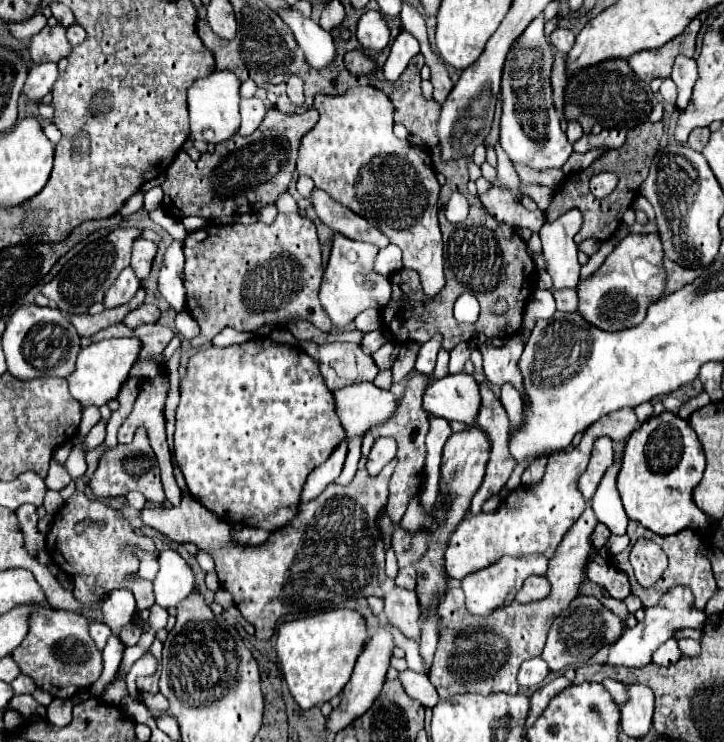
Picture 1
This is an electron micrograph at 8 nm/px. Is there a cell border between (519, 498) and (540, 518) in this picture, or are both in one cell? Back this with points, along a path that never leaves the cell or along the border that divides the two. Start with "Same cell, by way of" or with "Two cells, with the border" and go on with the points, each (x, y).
Same cell, by way of (533, 505)

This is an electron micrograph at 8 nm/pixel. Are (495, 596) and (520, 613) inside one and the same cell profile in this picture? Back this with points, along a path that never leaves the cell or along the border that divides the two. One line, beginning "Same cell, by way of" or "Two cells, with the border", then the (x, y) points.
Two cells, with the border (461, 587), (464, 592), (467, 610), (471, 614), (477, 616), (487, 617), (489, 614), (492, 614), (495, 610), (511, 605), (515, 601)

